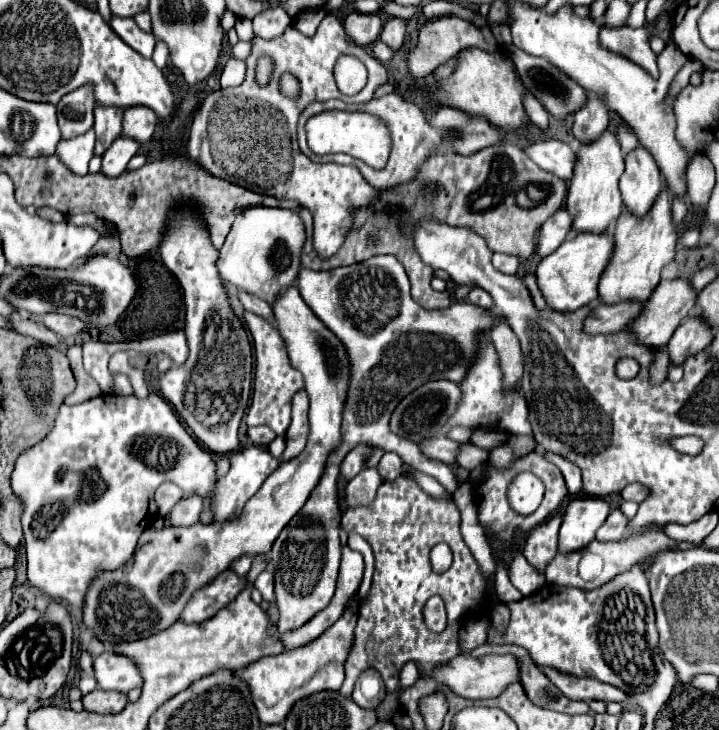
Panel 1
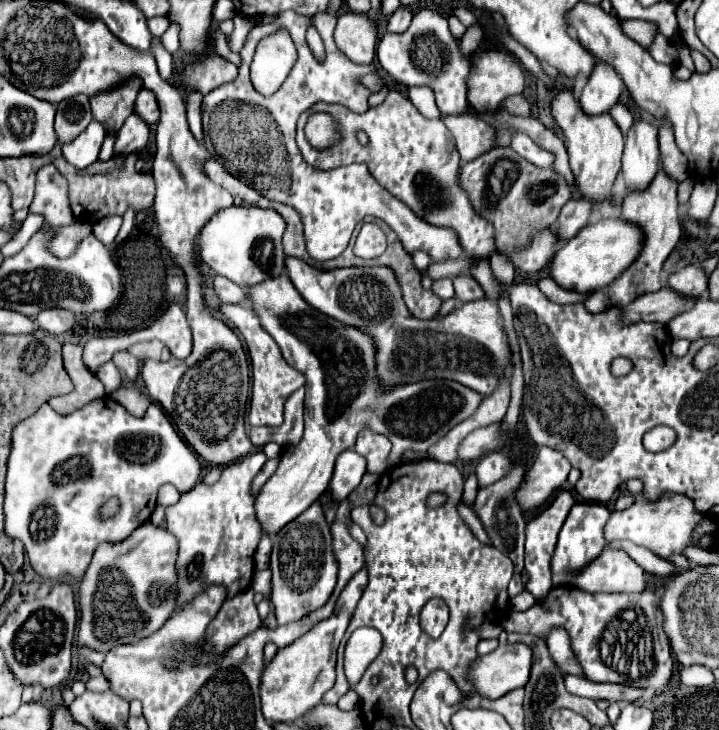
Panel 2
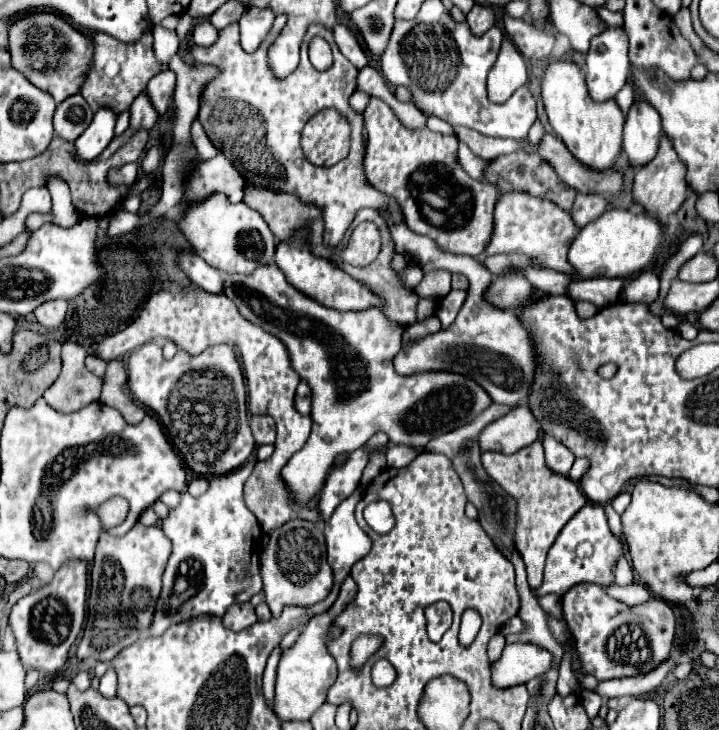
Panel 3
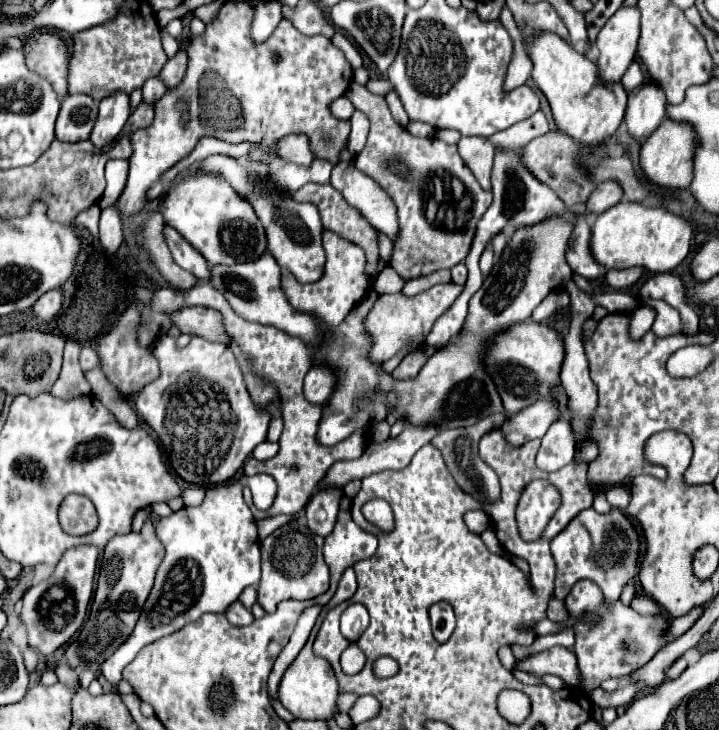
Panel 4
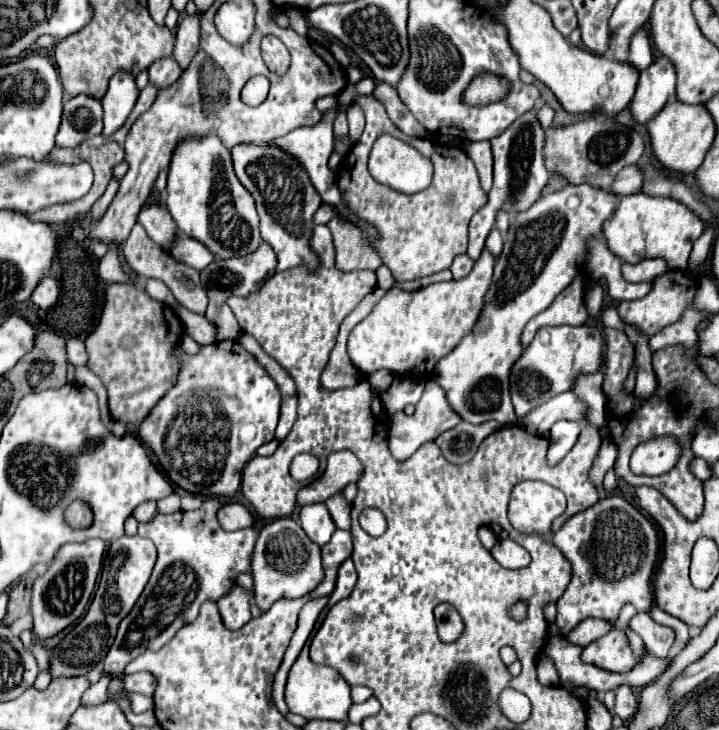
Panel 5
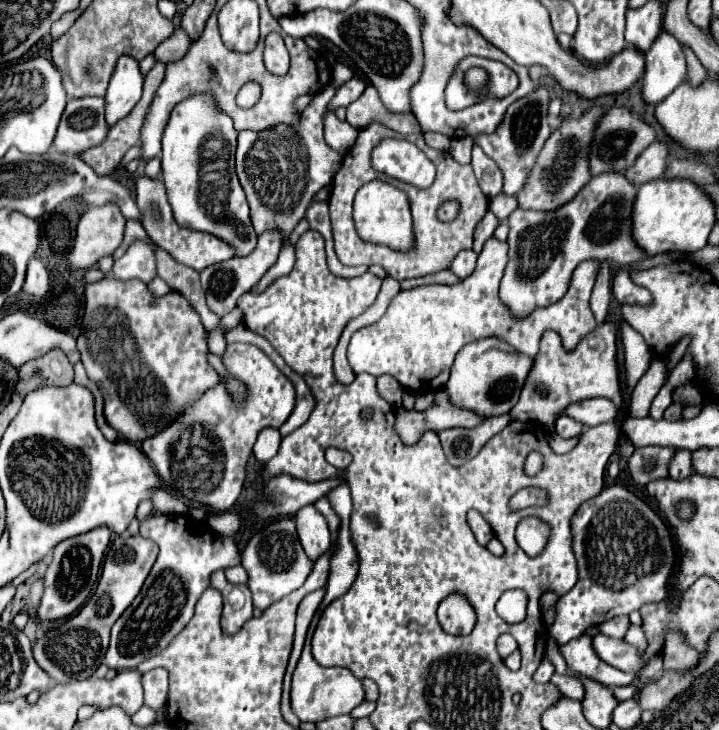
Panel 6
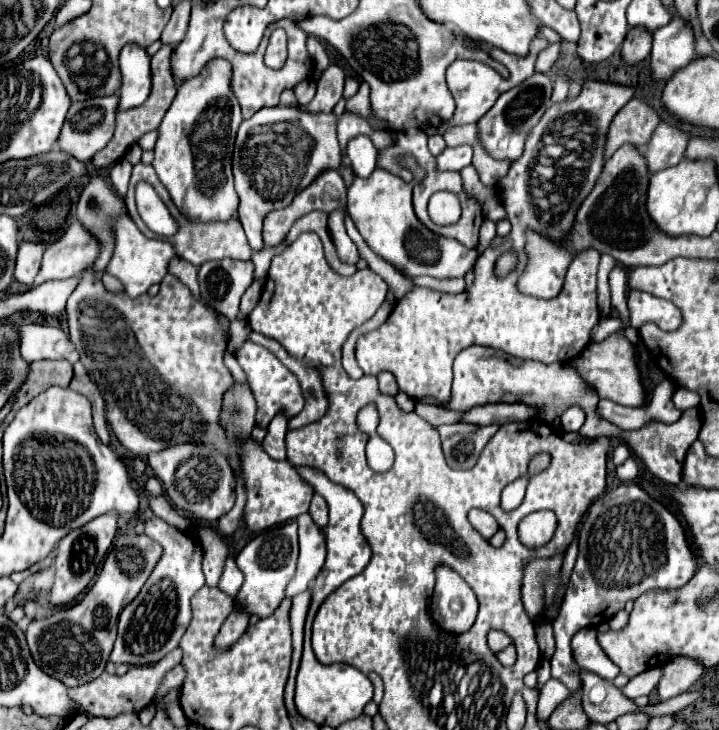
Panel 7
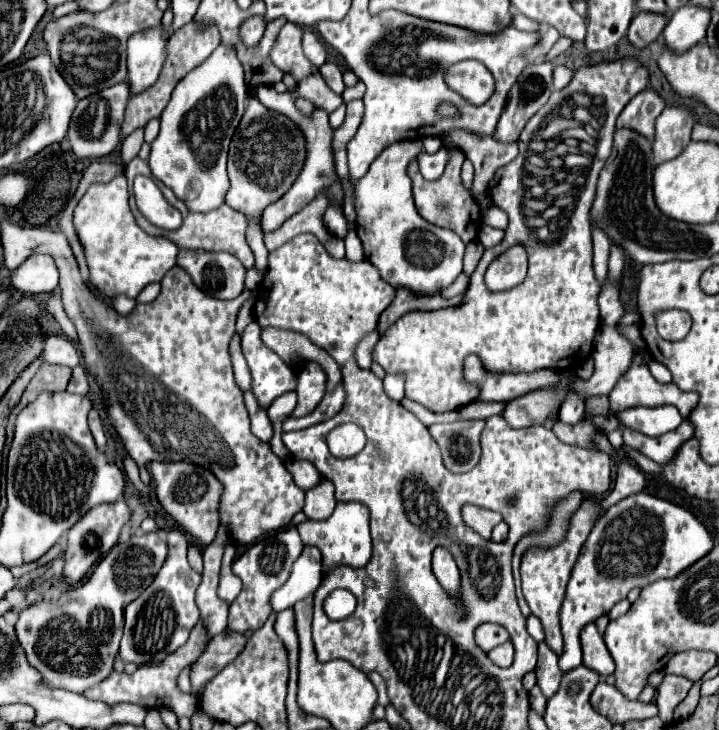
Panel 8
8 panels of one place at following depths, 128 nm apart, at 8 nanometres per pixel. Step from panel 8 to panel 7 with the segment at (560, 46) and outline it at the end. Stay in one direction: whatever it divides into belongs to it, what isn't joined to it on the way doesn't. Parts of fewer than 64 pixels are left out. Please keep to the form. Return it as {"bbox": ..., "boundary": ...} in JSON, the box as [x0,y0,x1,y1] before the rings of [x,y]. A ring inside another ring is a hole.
{"bbox":[536,44,558,72],"boundary":[[[550,44],[546,50],[542,50],[538,54],[538,60],[536,60],[536,70],[538,72],[546,72],[552,68],[552,64],[556,62],[558,58],[558,44]]]}

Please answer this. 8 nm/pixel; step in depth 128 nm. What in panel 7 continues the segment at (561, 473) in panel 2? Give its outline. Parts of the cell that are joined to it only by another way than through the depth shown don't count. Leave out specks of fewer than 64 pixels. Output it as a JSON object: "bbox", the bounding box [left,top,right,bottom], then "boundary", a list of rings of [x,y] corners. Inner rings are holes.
{"bbox":[560,406,584,432],"boundary":[[[570,406],[562,416],[560,416],[560,420],[562,420],[562,430],[564,432],[578,432],[580,430],[580,426],[584,424],[584,410],[580,408],[580,406]]]}

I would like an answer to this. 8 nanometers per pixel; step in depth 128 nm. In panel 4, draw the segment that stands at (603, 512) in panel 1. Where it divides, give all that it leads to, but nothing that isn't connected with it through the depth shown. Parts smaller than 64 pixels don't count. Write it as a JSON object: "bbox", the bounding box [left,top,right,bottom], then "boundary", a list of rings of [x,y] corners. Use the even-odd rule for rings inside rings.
{"bbox":[550,508,640,602],"boundary":[[[594,508],[580,512],[580,516],[576,516],[576,520],[572,520],[572,524],[568,524],[568,528],[564,528],[564,532],[560,532],[550,546],[556,562],[556,584],[554,584],[556,598],[566,598],[574,582],[588,578],[600,586],[606,600],[614,602],[620,598],[622,588],[628,582],[632,582],[638,574],[640,538],[632,522],[616,508],[610,514],[598,514]],[[584,528],[588,532],[588,538],[584,536]]]}

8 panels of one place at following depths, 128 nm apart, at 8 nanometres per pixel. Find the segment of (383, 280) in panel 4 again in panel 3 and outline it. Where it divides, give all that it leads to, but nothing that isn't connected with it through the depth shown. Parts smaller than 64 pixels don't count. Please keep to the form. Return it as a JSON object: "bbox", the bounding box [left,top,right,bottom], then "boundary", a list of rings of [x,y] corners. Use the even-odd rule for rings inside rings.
{"bbox":[398,264,422,286],"boundary":[[[408,264],[408,268],[404,268],[402,272],[398,272],[400,276],[402,276],[402,280],[408,284],[408,286],[416,286],[416,284],[420,284],[420,280],[422,280],[422,270],[420,270],[420,266],[410,266]]]}

